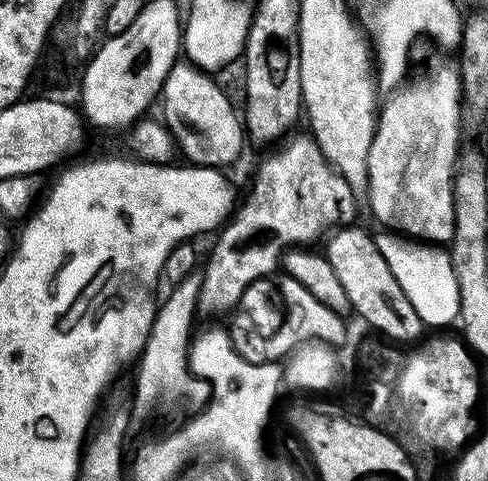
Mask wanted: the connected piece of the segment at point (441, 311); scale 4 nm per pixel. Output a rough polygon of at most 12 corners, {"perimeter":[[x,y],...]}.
{"perimeter":[[376,233],[422,325],[460,317],[460,282],[444,247]]}

